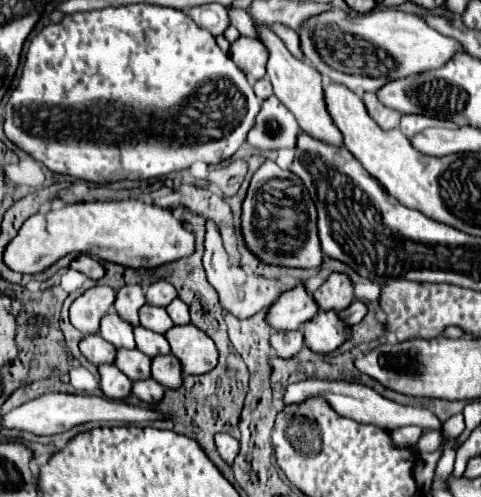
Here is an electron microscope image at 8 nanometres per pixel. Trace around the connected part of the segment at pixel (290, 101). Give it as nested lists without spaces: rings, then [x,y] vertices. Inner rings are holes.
[[[259,24],[259,38],[269,48],[269,54],[271,54],[269,64],[267,64],[267,76],[271,78],[275,96],[295,116],[295,120],[303,132],[307,132],[315,140],[321,140],[325,144],[341,148],[343,134],[339,132],[339,128],[335,128],[335,124],[327,112],[327,104],[323,102],[323,84],[321,84],[319,72],[315,68],[311,68],[309,64],[293,58],[293,54],[285,48],[285,44],[271,30],[267,30],[265,24]]]

